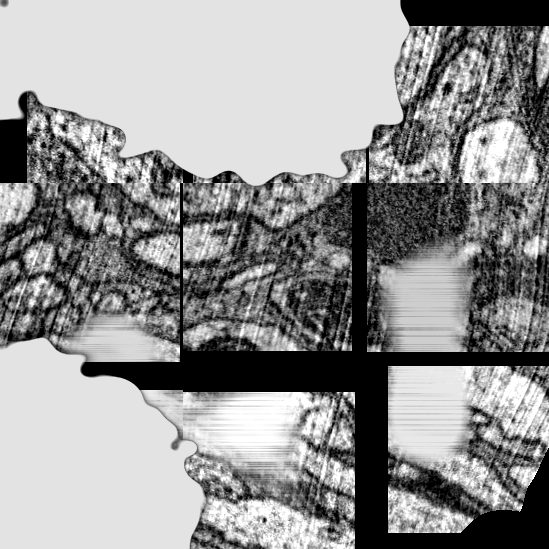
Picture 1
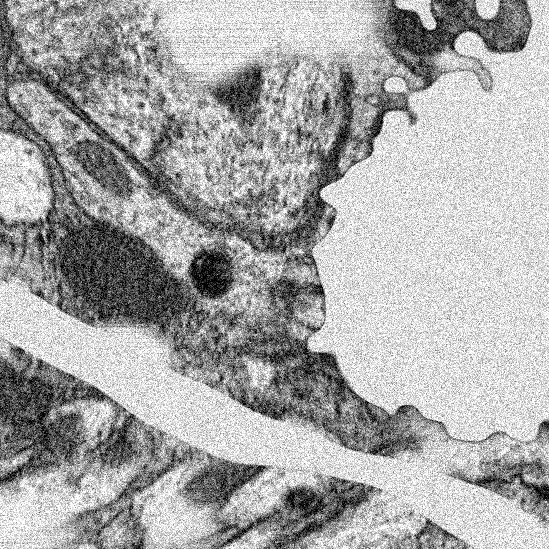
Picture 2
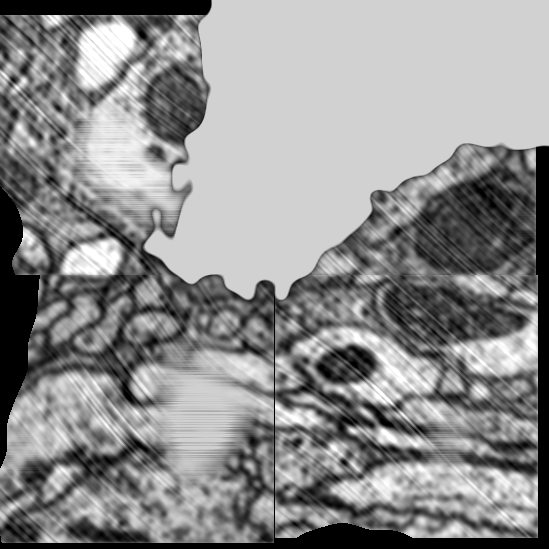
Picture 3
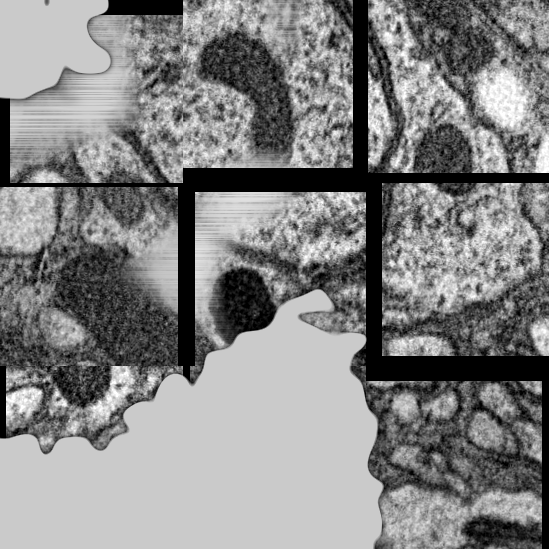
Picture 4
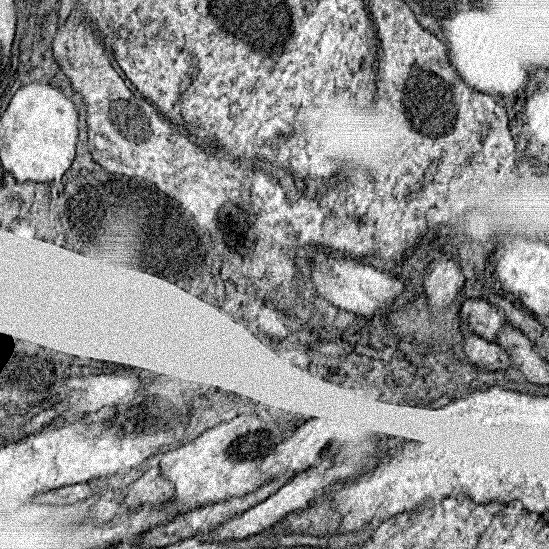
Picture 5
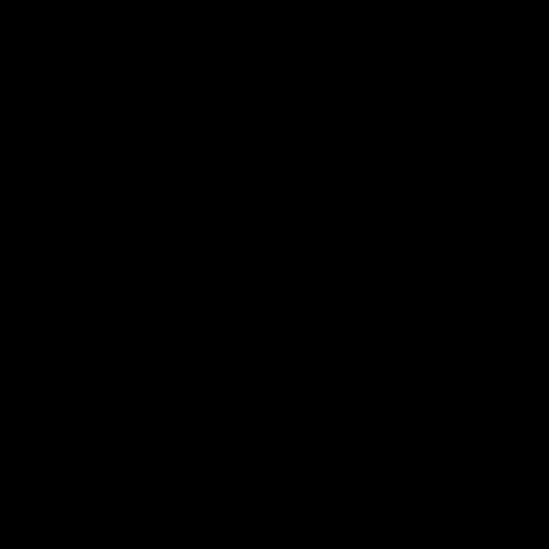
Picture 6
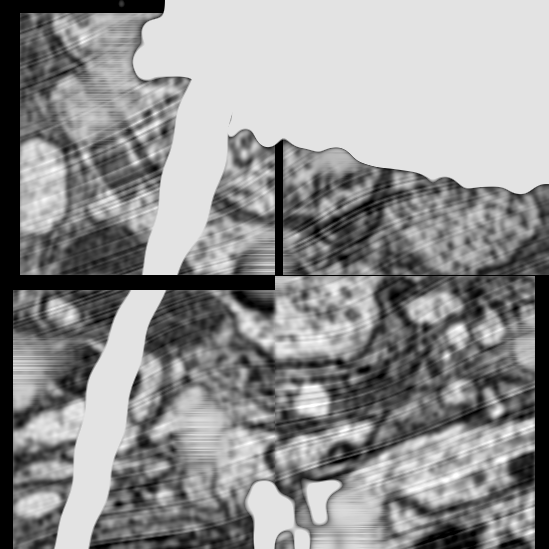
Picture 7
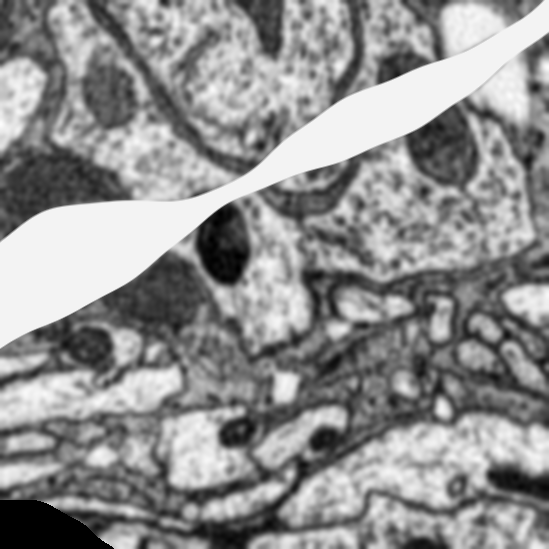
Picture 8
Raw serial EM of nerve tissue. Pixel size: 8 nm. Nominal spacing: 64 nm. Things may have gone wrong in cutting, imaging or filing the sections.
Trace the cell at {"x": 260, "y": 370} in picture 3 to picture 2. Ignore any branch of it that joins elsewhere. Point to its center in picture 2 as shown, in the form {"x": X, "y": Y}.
{"x": 287, "y": 489}

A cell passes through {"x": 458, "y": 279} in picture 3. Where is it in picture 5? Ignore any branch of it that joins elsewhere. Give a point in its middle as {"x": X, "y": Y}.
{"x": 79, "y": 397}

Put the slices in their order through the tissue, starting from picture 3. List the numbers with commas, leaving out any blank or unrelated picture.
3, 1, 5, 2, 8, 7, 4

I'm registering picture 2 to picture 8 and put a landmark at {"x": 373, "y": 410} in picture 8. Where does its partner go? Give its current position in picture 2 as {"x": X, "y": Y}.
{"x": 356, "y": 444}

